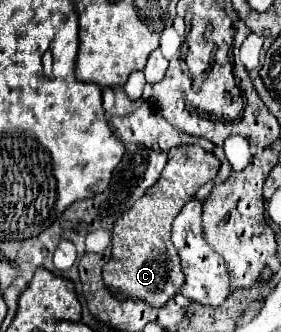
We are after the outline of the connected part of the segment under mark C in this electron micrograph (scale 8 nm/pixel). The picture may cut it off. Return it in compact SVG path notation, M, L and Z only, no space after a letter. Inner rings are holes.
M176 146L168 152L168 164L158 182L116 222L112 230L112 256L104 266L102 278L108 288L120 288L128 298L146 300L152 306L164 306L174 298L182 284L184 272L178 250L170 240L172 222L196 190L218 174L220 160L202 146Z

